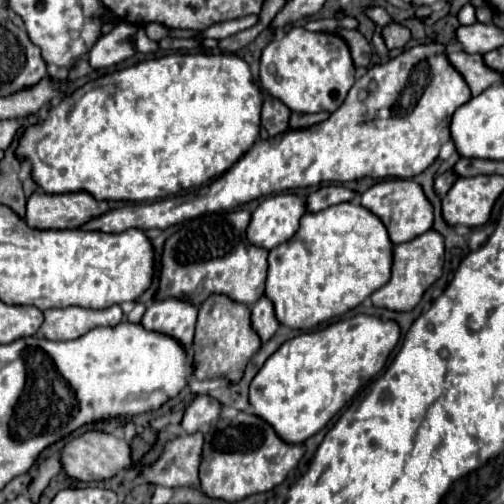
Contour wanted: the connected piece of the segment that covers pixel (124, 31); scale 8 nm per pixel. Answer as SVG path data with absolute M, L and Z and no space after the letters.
M119 23L109 33L97 39L89 51L89 63L93 69L111 67L133 55L133 33L137 31L131 23Z

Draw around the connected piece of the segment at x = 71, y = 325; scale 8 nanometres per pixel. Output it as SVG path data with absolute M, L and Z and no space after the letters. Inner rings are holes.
M119 305L107 309L47 309L43 315L45 321L39 327L37 335L45 339L77 339L99 325L117 325L123 319L123 311Z

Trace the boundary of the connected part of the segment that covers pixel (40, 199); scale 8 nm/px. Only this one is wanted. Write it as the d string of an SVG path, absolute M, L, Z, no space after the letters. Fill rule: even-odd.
M35 191L27 199L25 223L33 229L75 229L109 209L107 201L95 201L87 191L49 195Z

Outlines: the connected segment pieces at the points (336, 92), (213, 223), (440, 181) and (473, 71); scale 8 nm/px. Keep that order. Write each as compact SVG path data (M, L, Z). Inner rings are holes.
M293 27L291 31L275 37L261 53L261 87L269 91L273 97L281 99L291 111L299 113L319 113L319 111L335 111L347 91L355 83L355 67L351 61L351 53L347 43L335 33L311 33L303 27Z
M239 209L211 217L201 215L183 223L181 229L165 243L161 257L163 273L157 299L179 297L201 305L209 293L225 293L239 303L253 305L265 293L269 251L249 245L249 221L251 213L247 209Z
M445 171L445 173L441 173L441 175L435 179L435 189L437 189L437 193L443 197L443 195L451 189L451 185L455 183L457 177L459 177L459 175L457 175L455 171Z
M451 43L447 47L447 55L449 55L451 65L465 77L467 85L471 87L473 97L479 95L479 93L483 93L487 87L491 87L493 83L497 83L497 81L503 79L503 73L491 71L491 67L487 67L483 63L483 57L481 55L465 53L459 47L459 43Z

